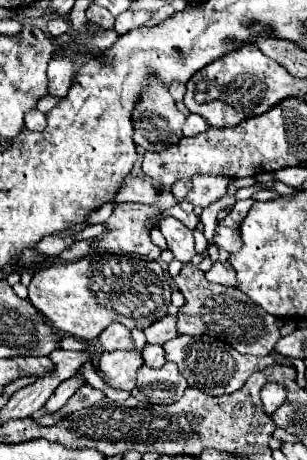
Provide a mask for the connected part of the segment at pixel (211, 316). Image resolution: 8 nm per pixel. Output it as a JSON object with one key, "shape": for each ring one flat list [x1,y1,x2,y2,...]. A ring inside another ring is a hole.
{"shape":[[191,262,183,266,181,274,173,278,173,286,185,296,185,304,177,314,177,332,187,336,203,336,209,334,221,342,227,342,241,354,253,356,269,356,273,352,275,342,281,338,279,328,283,320,271,314,265,314,259,306,253,306,249,298,239,288,211,284,205,280,205,274,193,266]]}

